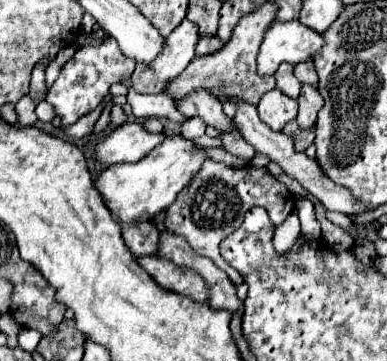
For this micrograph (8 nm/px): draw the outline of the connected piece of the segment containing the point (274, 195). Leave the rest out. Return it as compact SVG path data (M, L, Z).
M206 159L194 181L190 181L190 185L186 185L186 189L178 193L176 201L166 209L164 225L174 235L182 235L196 253L210 257L222 271L228 273L234 285L240 285L240 273L232 269L220 255L220 241L240 227L240 221L244 219L250 207L264 207L268 211L270 221L274 225L280 225L294 211L294 203L296 199L290 199L290 191L286 189L286 185L276 181L276 177L272 177L266 169L256 169L252 165L234 169L226 167L224 163Z

